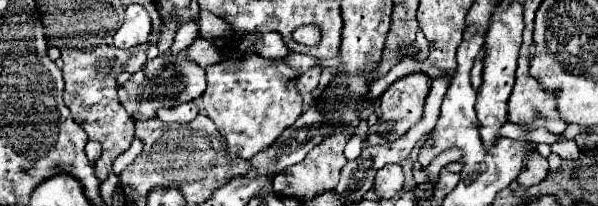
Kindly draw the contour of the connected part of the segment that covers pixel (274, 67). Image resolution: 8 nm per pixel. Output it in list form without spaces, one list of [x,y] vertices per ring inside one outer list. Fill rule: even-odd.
[[[230,24],[228,28],[234,40],[230,46],[220,48],[224,58],[206,68],[208,88],[202,94],[202,102],[206,108],[206,116],[226,138],[228,150],[248,160],[252,158],[252,154],[264,150],[264,146],[270,146],[284,132],[284,128],[296,122],[296,118],[302,114],[302,96],[296,90],[298,72],[284,58],[270,60],[252,50],[238,50],[234,46],[242,40],[256,42],[262,34],[256,32],[236,36]]]

